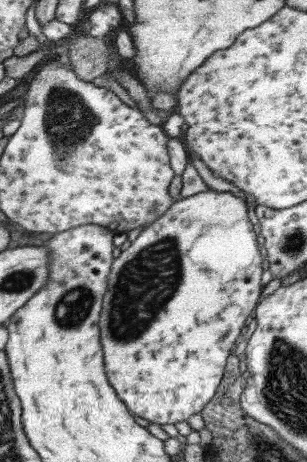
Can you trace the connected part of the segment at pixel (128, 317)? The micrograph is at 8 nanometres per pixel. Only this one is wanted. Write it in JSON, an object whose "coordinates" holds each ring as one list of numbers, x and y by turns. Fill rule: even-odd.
{"coordinates":[[211,189,189,196,189,198,179,198,155,222,145,227,140,236,113,260,99,319,101,344,104,350,104,369,118,398,132,415,145,418,153,424,177,424,191,418,193,414,200,413,215,396,224,378,226,360,231,354,231,348,235,346,235,340,241,336,245,320,259,304,264,288,261,285,261,275,266,266,259,251,260,236,255,233,254,224,247,217,247,208,243,198,237,198,235,194,229,194,229,192,215,192]]}

